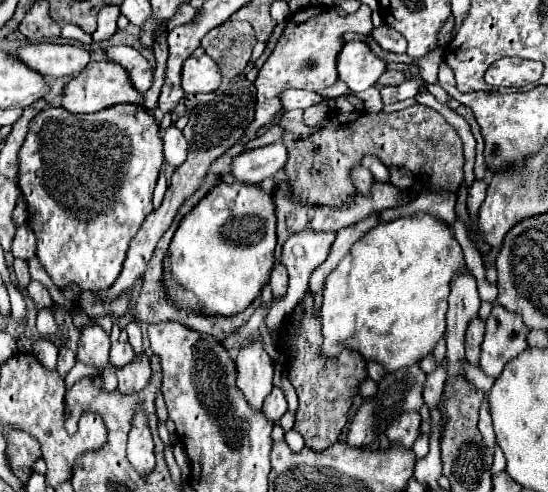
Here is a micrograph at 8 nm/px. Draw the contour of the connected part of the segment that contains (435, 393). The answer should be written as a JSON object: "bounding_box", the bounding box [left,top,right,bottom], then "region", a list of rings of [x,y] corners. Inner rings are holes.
{"bounding_box":[423,364,445,408],"region":[[[441,364],[441,366],[437,366],[435,372],[427,374],[427,380],[425,380],[425,386],[423,386],[423,400],[429,408],[437,406],[439,396],[443,392],[443,382],[445,382],[445,368]]]}

